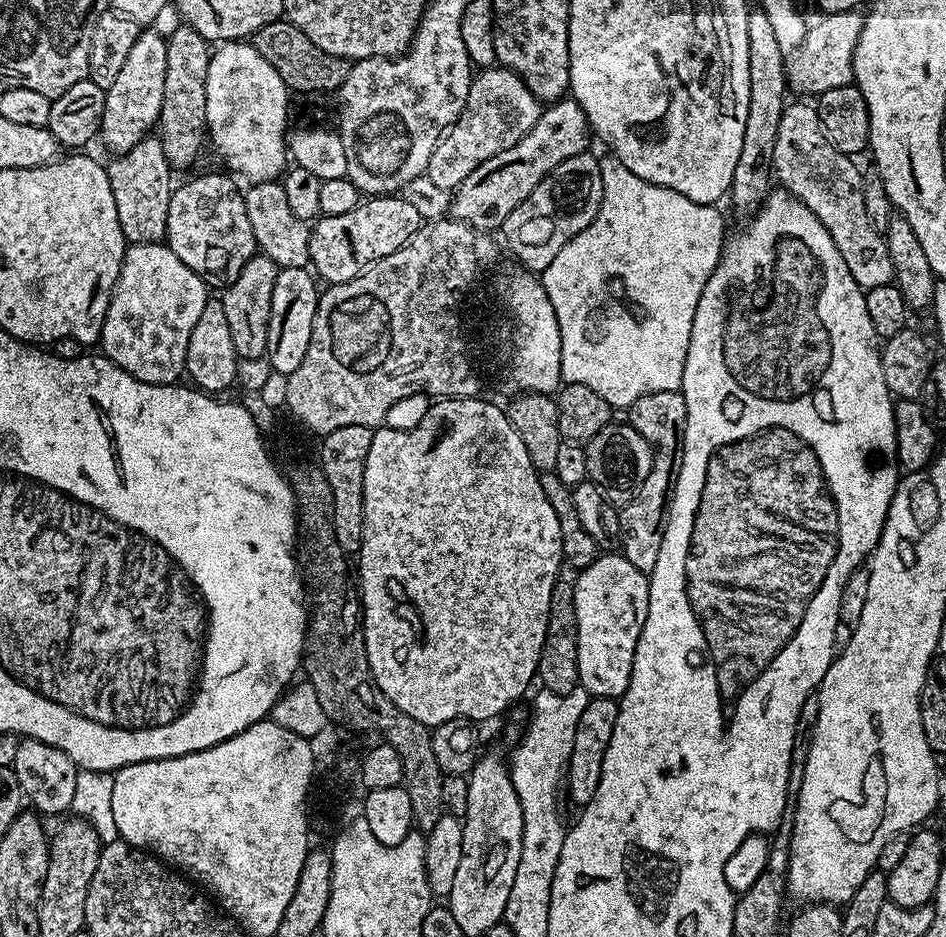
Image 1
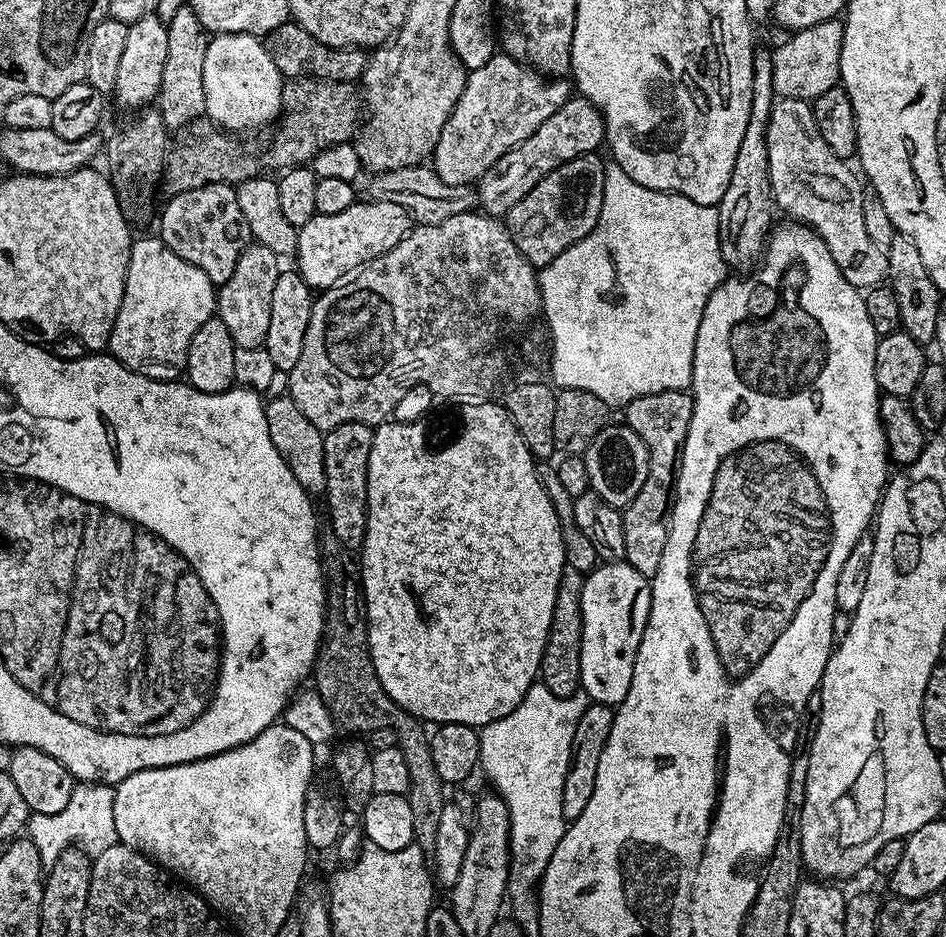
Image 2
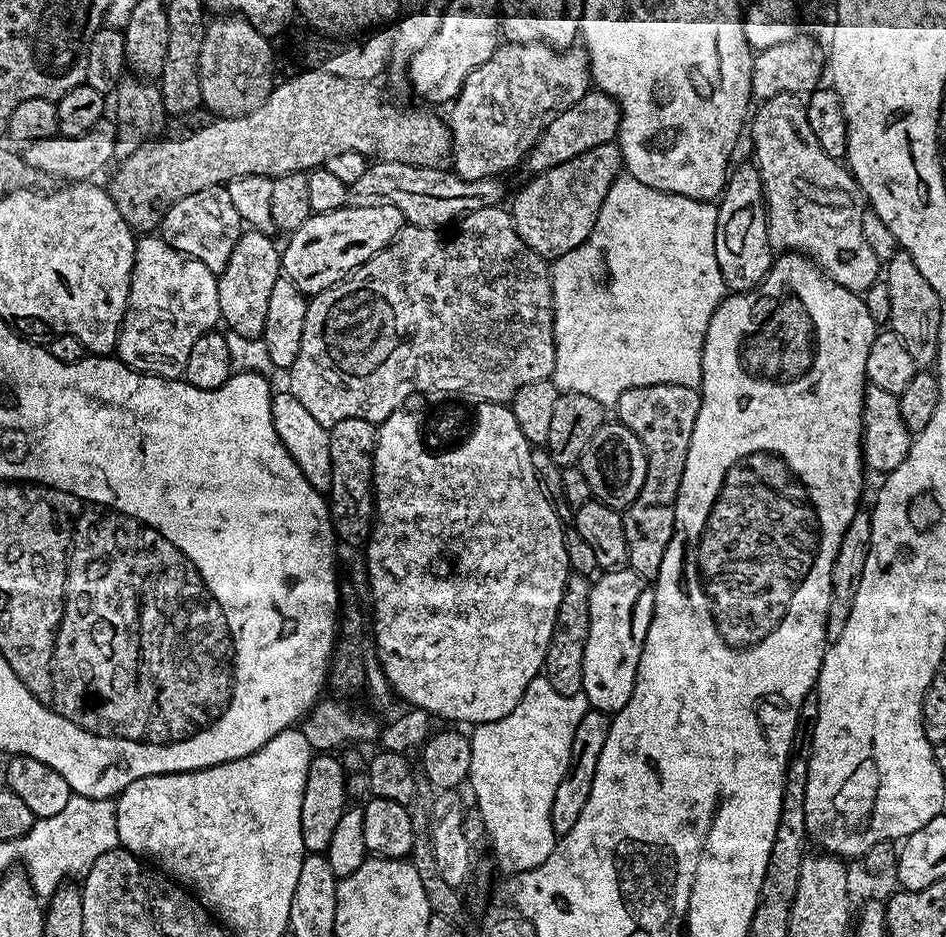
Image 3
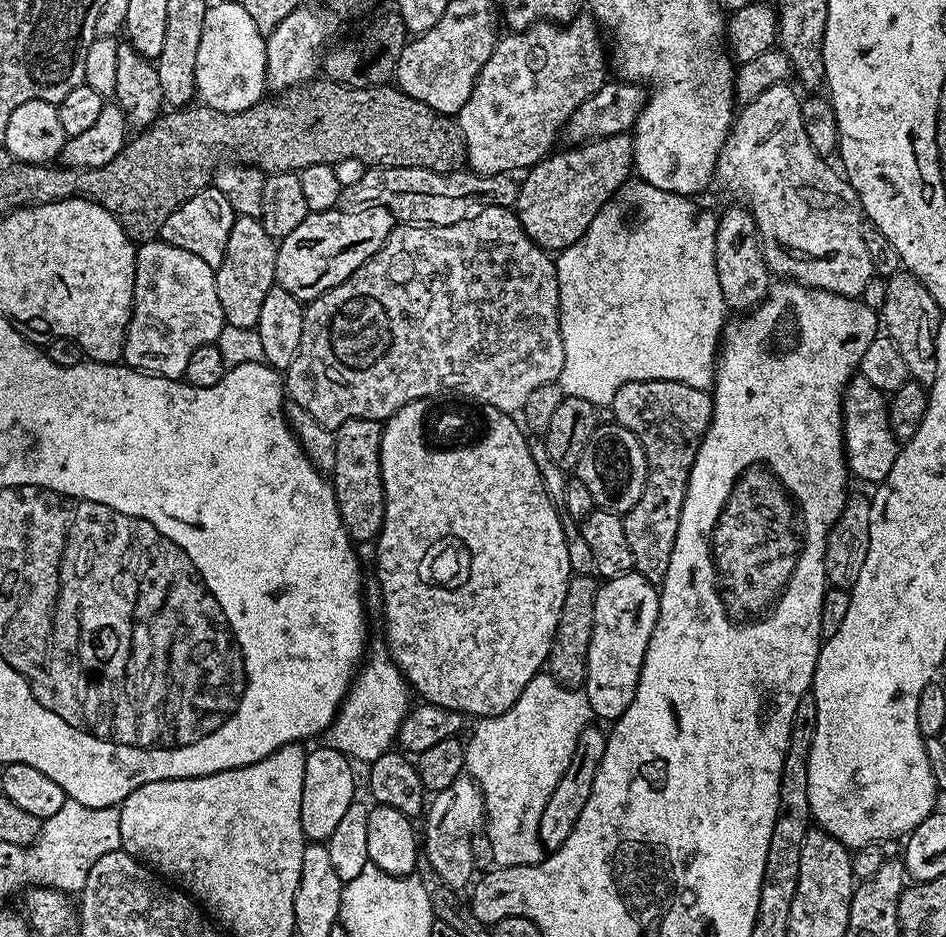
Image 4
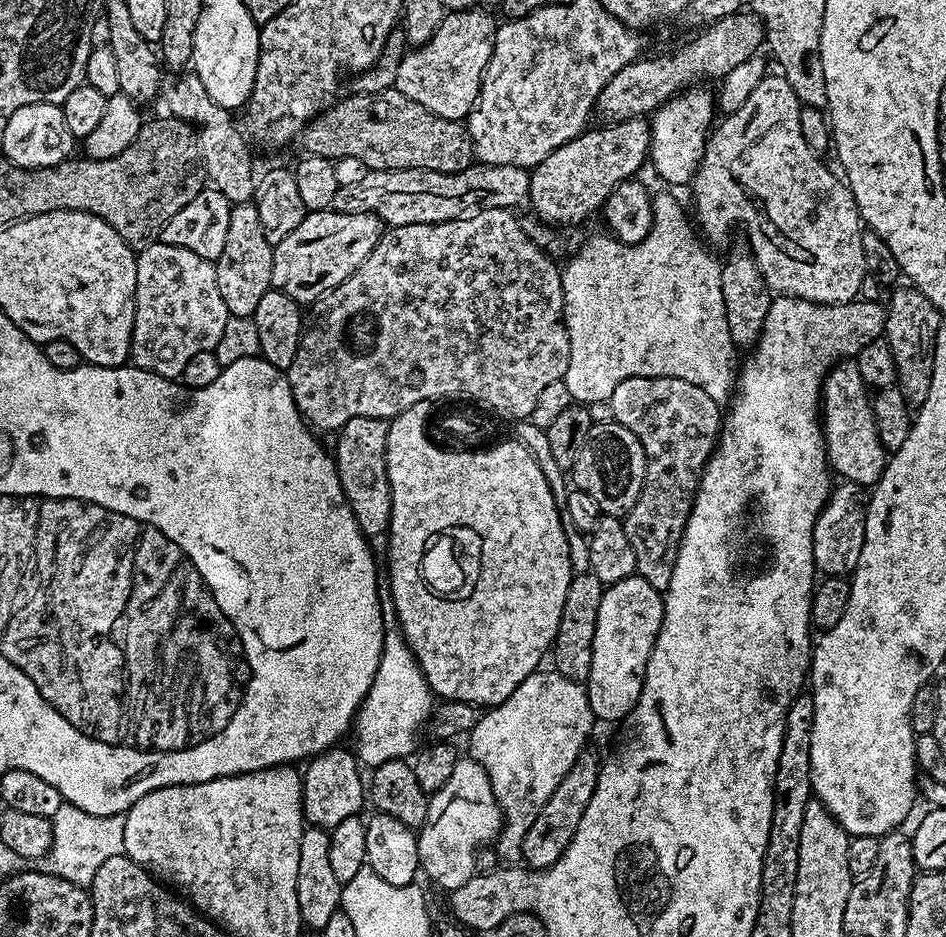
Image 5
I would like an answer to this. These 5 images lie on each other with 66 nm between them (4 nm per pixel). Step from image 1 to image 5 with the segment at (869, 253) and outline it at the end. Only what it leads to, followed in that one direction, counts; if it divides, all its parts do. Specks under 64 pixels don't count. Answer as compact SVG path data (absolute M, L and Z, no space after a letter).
M765 74L762 82L758 82L754 86L754 90L750 90L746 102L742 102L742 106L738 106L738 110L727 113L723 117L724 121L721 124L719 121L711 129L704 146L704 156L700 159L700 167L697 168L695 177L690 184L692 200L696 203L696 216L694 212L694 220L695 223L696 220L700 223L701 230L712 240L722 239L735 224L744 224L745 230L748 231L747 247L750 249L753 258L756 259L756 265L762 274L764 283L768 285L769 289L776 296L793 296L794 298L802 298L806 302L814 302L815 304L845 304L859 297L862 280L866 273L862 252L862 238L860 237L862 217L847 183L837 173L836 177L820 161L822 160L821 157L806 144L806 139L802 136L802 130L799 129L799 112L801 107L799 98L795 96L794 90L790 88L790 84L783 74L776 74L776 76Z

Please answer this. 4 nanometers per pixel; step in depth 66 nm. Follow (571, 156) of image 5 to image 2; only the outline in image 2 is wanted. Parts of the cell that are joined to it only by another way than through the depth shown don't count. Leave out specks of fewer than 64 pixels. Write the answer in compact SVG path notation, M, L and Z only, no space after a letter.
M582 154L546 174L534 190L512 206L504 221L526 259L533 267L542 269L554 260L562 250L585 237L597 224L605 193L604 169L606 160L600 154Z

